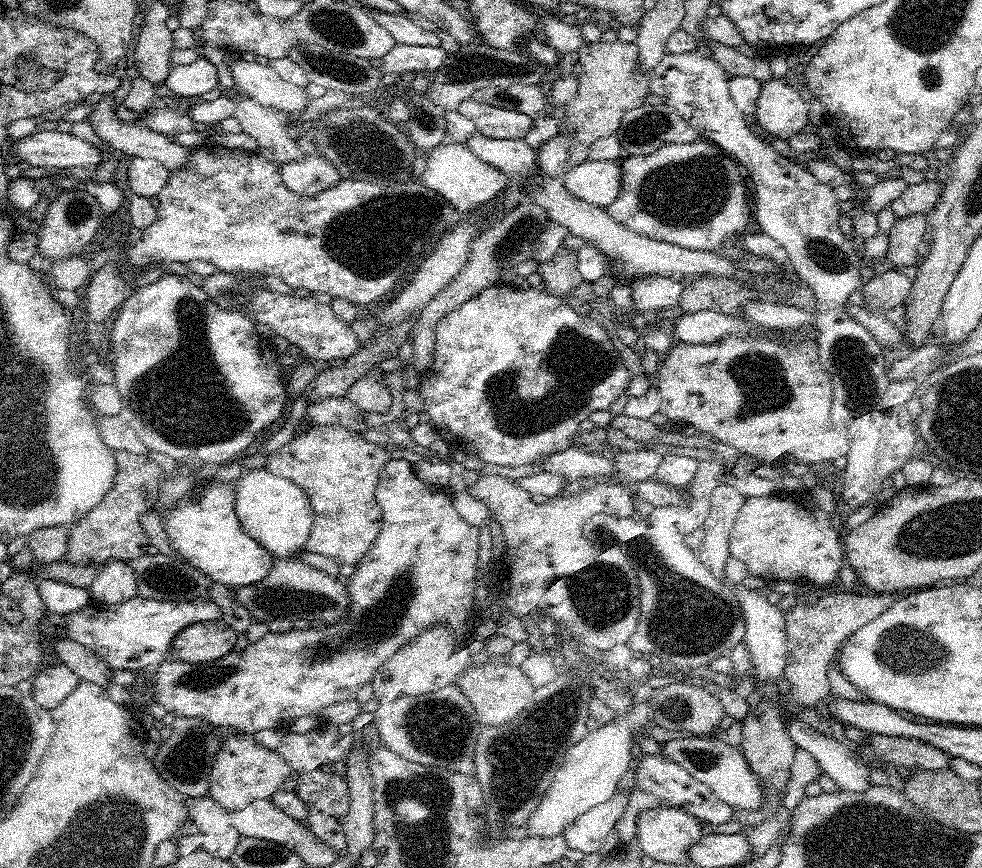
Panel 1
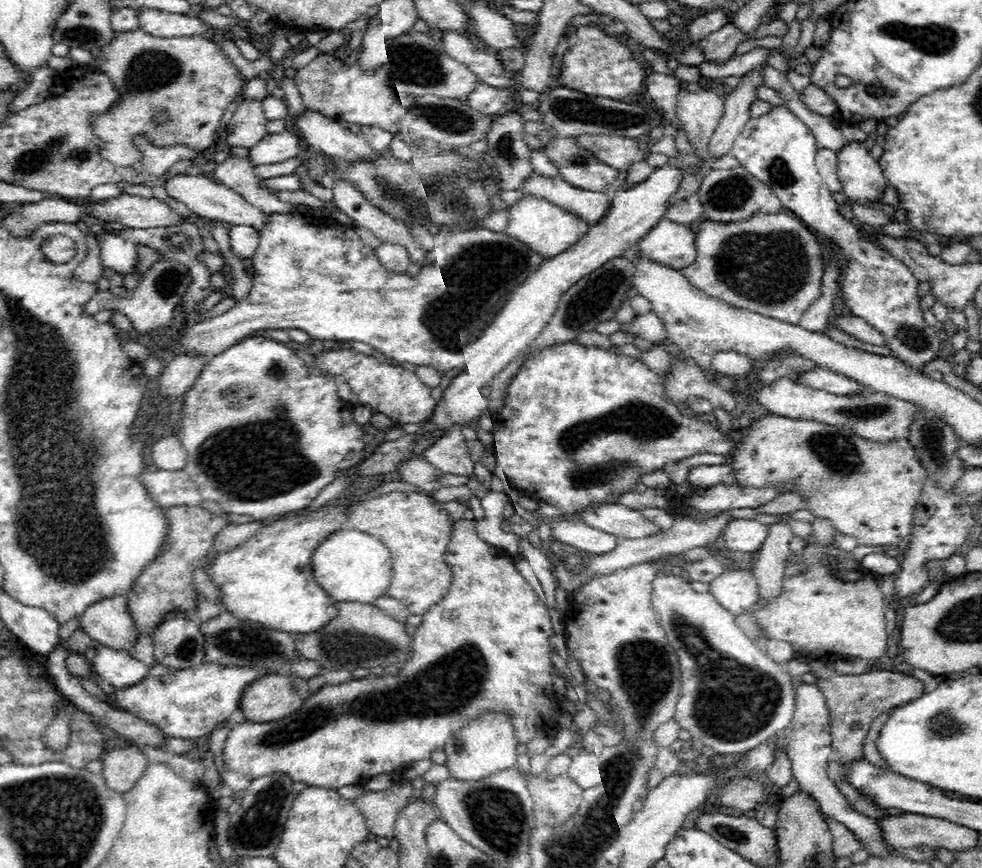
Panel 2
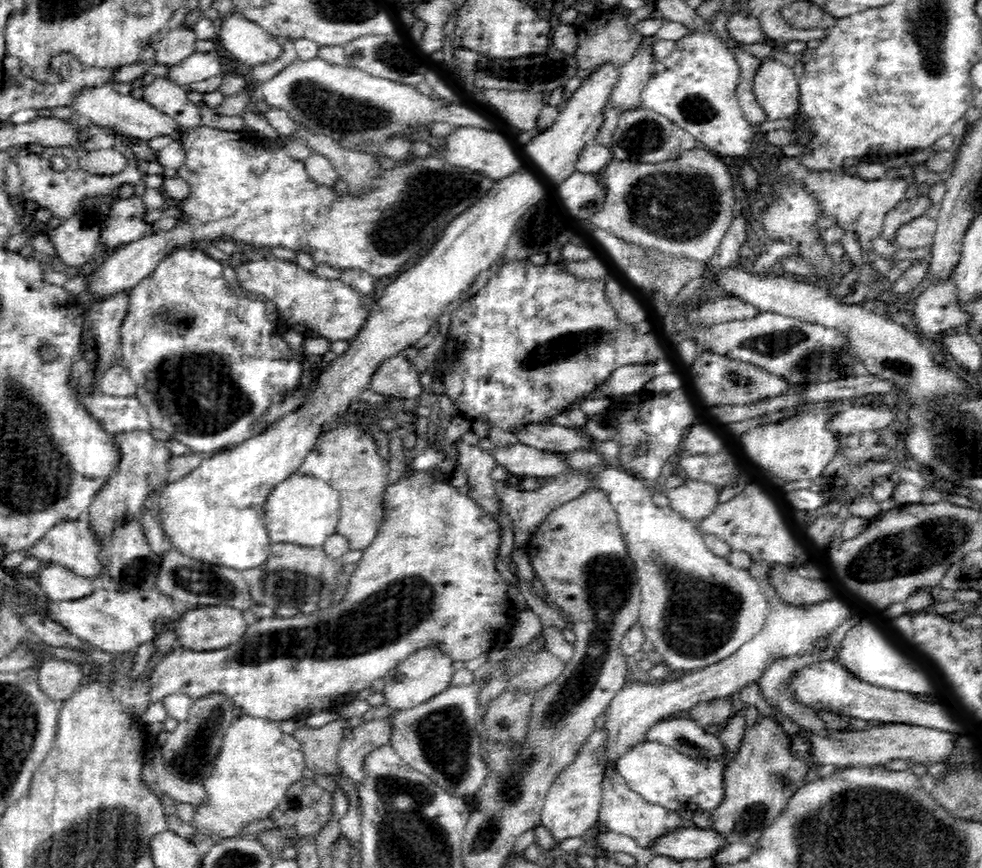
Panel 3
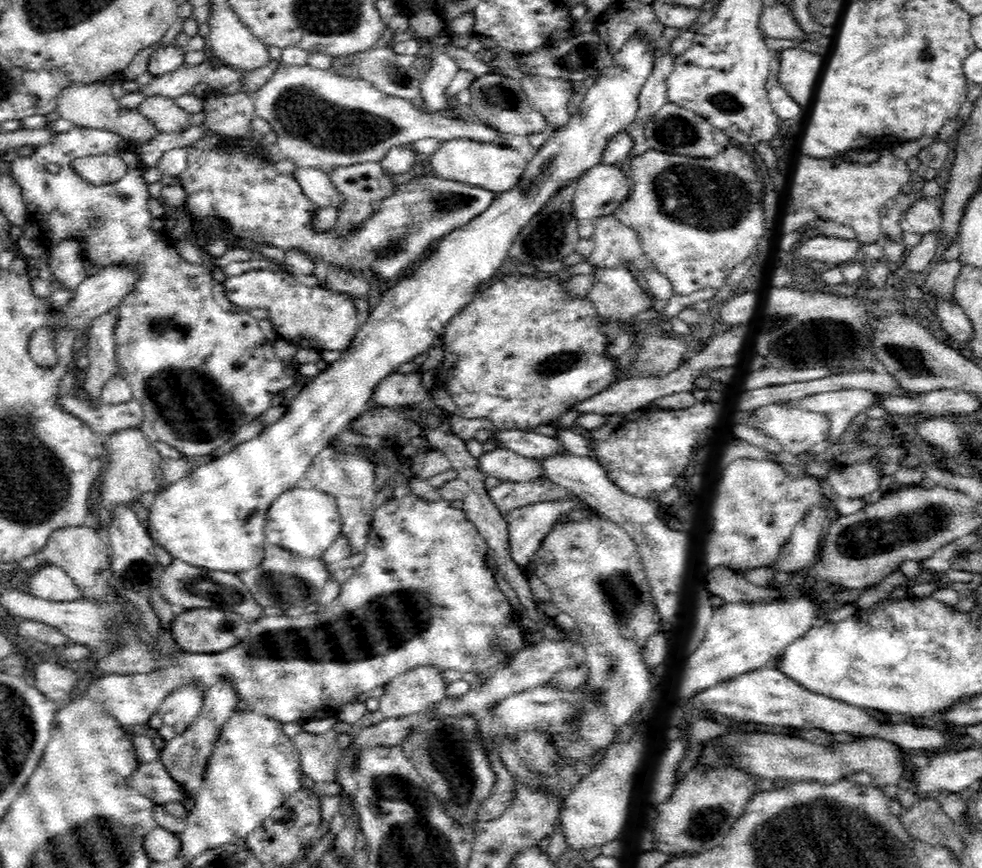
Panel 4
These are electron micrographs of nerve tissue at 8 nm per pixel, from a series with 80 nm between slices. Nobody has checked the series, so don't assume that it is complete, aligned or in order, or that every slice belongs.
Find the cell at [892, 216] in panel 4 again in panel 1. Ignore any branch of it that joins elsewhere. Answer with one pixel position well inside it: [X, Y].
[918, 198]

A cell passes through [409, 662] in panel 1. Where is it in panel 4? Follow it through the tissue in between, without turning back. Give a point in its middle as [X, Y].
[414, 692]

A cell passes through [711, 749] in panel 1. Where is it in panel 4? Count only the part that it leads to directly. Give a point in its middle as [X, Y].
[594, 814]

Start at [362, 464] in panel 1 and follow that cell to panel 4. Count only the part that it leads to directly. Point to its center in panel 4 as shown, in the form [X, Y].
[346, 475]

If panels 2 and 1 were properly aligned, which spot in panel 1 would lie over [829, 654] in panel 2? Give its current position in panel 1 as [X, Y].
[783, 575]

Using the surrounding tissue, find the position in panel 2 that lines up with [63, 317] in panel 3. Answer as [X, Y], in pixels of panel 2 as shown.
[123, 387]

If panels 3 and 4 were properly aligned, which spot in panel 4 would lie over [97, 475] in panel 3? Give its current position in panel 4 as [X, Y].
[95, 480]

